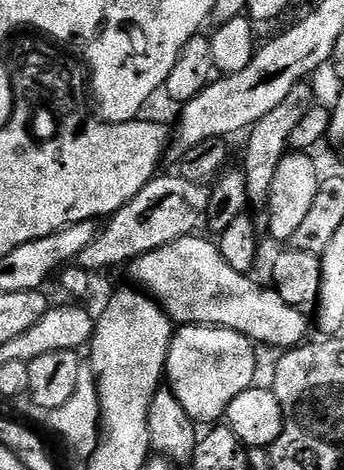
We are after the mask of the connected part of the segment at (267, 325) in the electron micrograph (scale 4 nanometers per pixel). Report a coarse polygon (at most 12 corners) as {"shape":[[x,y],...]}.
{"shape":[[200,234],[127,265],[180,326],[305,343],[310,320]]}

